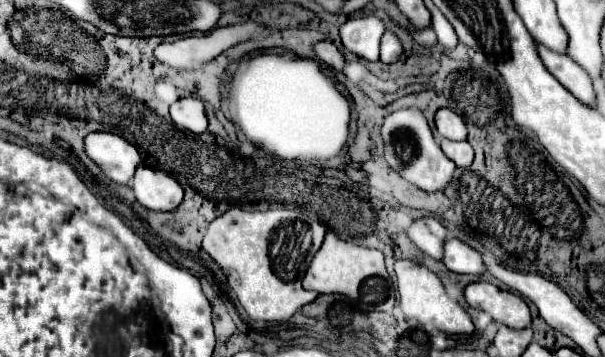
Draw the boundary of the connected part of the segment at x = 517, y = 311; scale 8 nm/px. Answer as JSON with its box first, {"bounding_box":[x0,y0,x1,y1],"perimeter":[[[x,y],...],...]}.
{"bounding_box":[465,282,531,328],"perimeter":[[[473,282],[465,288],[465,300],[471,308],[483,310],[493,316],[493,320],[511,326],[511,328],[525,328],[531,322],[527,302],[513,294],[505,292],[489,282]]]}

